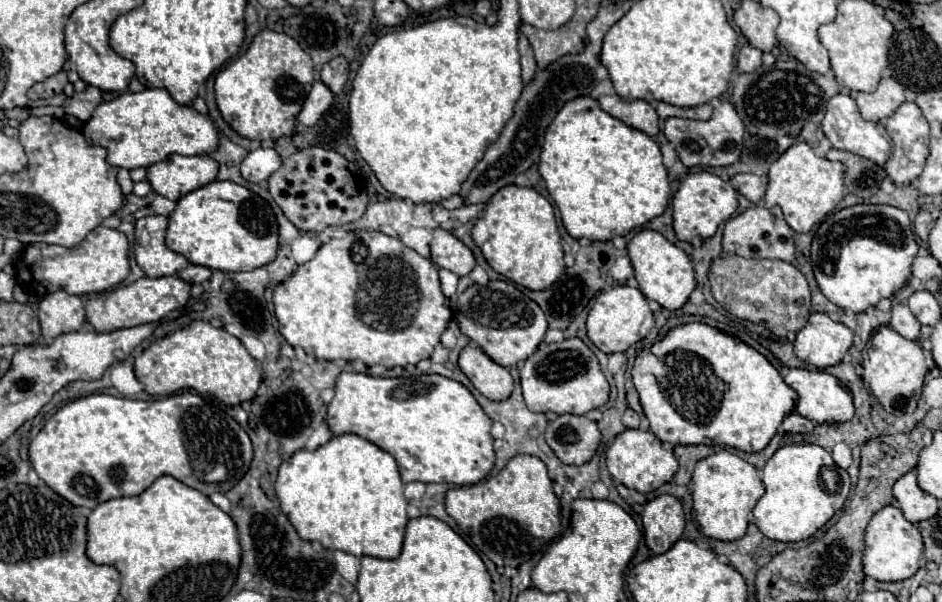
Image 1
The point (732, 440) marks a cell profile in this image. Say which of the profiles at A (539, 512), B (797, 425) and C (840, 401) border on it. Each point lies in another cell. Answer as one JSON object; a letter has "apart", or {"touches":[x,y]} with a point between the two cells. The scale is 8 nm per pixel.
{"A":"apart","B":{"touches":[783,419]},"C":{"touches":[794,390]}}

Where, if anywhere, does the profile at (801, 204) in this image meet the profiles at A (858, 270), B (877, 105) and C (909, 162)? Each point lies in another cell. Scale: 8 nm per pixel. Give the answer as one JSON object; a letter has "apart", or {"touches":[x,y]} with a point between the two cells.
{"A":{"touches":[823,220]},"B":"apart","C":"apart"}

